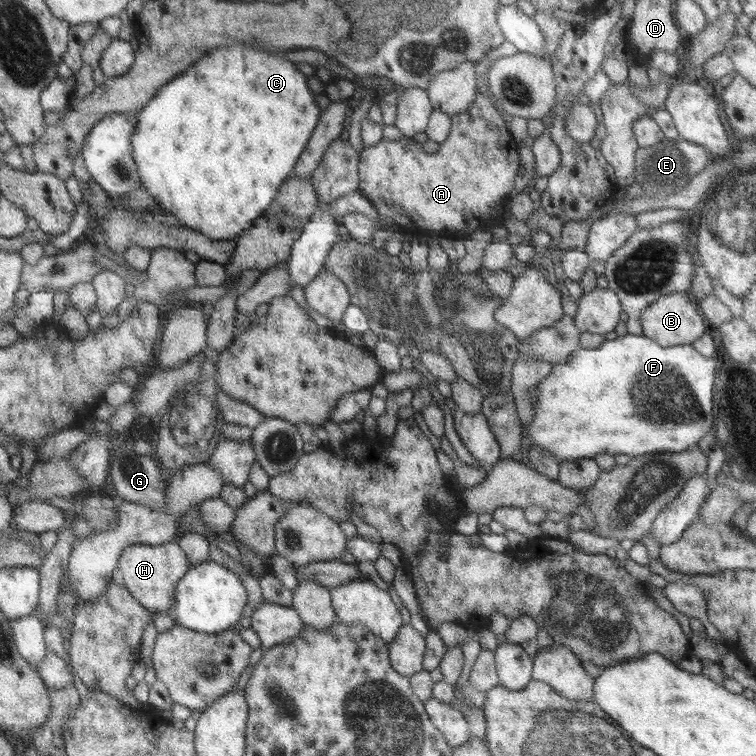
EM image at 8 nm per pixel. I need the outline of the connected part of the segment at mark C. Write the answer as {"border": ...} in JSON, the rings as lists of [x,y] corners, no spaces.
{"border":[[[233,41],[230,46],[222,47],[220,49],[213,50],[210,54],[206,54],[200,62],[197,62],[197,65],[190,66],[184,74],[174,77],[172,81],[169,81],[168,85],[161,86],[161,88],[158,89],[158,92],[154,95],[153,100],[149,101],[142,110],[138,111],[138,116],[136,116],[137,130],[134,130],[134,135],[130,138],[130,142],[133,143],[134,161],[137,162],[138,170],[141,173],[142,187],[148,189],[148,192],[155,196],[156,201],[159,203],[160,209],[164,212],[170,212],[172,213],[172,216],[178,218],[180,226],[201,232],[206,235],[206,237],[210,237],[212,240],[235,239],[244,233],[246,229],[249,229],[257,218],[260,218],[262,215],[266,214],[266,212],[273,205],[273,201],[277,196],[277,193],[280,192],[282,184],[285,184],[285,181],[293,175],[294,166],[297,164],[297,161],[300,160],[300,156],[304,152],[306,145],[309,142],[309,138],[313,136],[313,130],[317,126],[318,104],[316,104],[316,100],[314,100],[312,89],[310,90],[310,88],[308,88],[308,80],[306,80],[306,76],[304,76],[304,74],[302,74],[302,72],[294,66],[294,62],[290,62],[288,58],[284,58],[284,53],[287,52],[266,51],[262,50],[262,48],[256,47],[254,43],[248,43],[248,45],[246,45],[244,42]]]}

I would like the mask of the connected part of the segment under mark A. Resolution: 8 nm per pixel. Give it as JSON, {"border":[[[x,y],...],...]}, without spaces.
{"border":[[[478,92],[476,100],[474,100],[473,104],[470,105],[470,108],[468,110],[465,110],[464,113],[452,114],[451,131],[449,132],[449,135],[446,137],[446,140],[444,140],[444,142],[439,143],[438,151],[436,153],[424,152],[422,150],[422,144],[419,144],[412,138],[406,137],[402,137],[398,140],[383,138],[380,142],[378,142],[378,144],[375,144],[374,146],[364,147],[359,154],[358,178],[360,179],[360,182],[358,182],[358,191],[360,191],[365,196],[366,199],[370,200],[370,203],[374,206],[374,208],[376,208],[376,211],[380,213],[380,216],[378,216],[379,219],[388,218],[389,220],[393,221],[394,224],[398,225],[400,224],[400,226],[404,226],[404,228],[412,228],[412,226],[414,225],[414,228],[417,228],[419,232],[425,232],[425,234],[427,235],[437,236],[439,238],[453,237],[455,239],[463,238],[463,236],[467,236],[467,234],[470,236],[473,234],[474,231],[486,230],[486,228],[488,228],[488,231],[491,231],[495,225],[499,224],[499,222],[505,222],[504,219],[498,220],[498,222],[492,222],[492,208],[494,208],[494,204],[496,204],[496,202],[500,202],[502,198],[506,198],[506,194],[508,194],[508,192],[512,192],[512,190],[514,190],[514,180],[516,178],[518,168],[520,168],[520,162],[518,162],[518,149],[519,148],[516,148],[516,141],[514,140],[514,138],[512,138],[512,135],[509,133],[508,128],[506,127],[506,122],[504,122],[504,118],[502,118],[502,114],[500,114],[500,112],[498,112],[498,110],[494,108],[494,102],[490,100],[489,96],[484,96],[484,94]]]}

